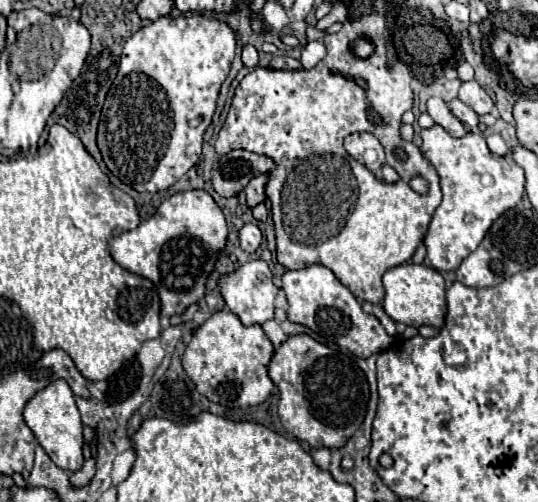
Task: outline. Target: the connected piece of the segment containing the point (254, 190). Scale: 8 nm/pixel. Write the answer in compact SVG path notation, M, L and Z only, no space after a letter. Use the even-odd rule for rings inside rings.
M262 173L262 175L254 177L254 179L246 185L244 193L246 193L246 201L248 201L250 207L256 207L258 203L262 203L262 201L266 199L266 195L264 195L266 183L268 183L268 173Z

